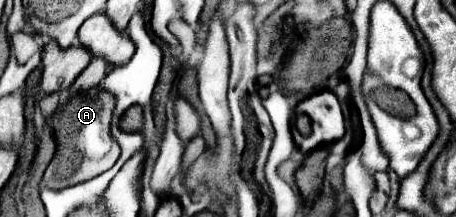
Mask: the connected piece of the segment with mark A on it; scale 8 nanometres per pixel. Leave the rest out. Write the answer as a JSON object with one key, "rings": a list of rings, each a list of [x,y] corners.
{"rings":[[[94,89],[72,95],[62,107],[56,109],[56,113],[50,119],[50,125],[54,129],[56,137],[56,155],[50,161],[44,183],[52,189],[70,187],[82,181],[88,181],[90,177],[96,177],[104,171],[108,171],[120,157],[120,145],[110,135],[110,123],[112,123],[112,111],[116,107],[116,97],[108,91]]]}

